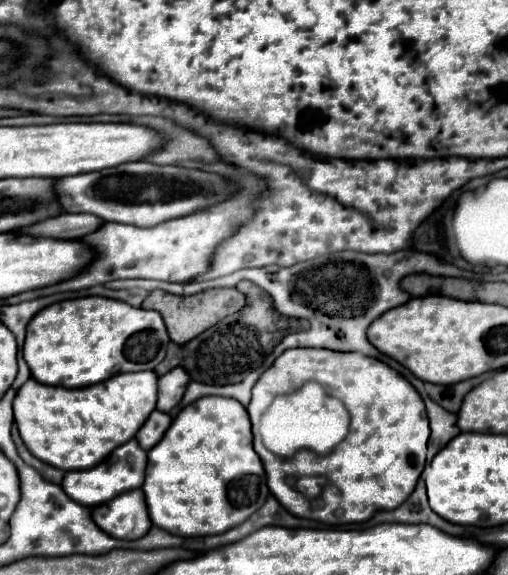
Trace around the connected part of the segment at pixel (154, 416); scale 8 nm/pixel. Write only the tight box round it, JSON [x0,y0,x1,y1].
[137,410,171,450]

